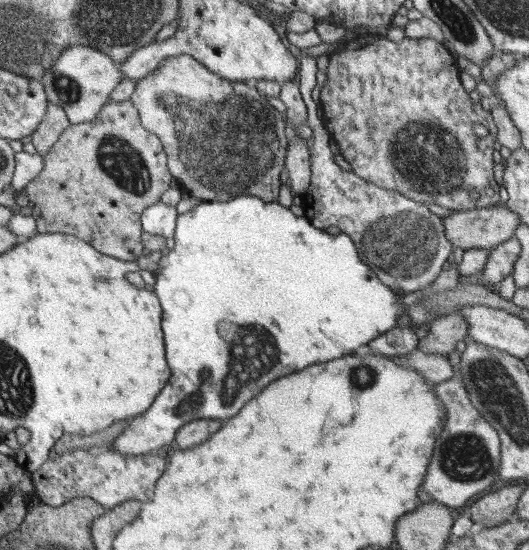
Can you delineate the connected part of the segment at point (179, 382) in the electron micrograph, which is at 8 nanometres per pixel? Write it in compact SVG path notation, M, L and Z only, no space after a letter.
M239 196L229 201L203 201L202 204L179 215L176 222L174 235L175 248L161 257L156 269L158 280L152 284L152 291L157 295L162 306L161 331L166 344L166 356L172 368L172 376L169 383L156 400L143 415L137 415L124 430L117 436L112 444L112 450L125 457L139 457L147 452L156 451L162 446L167 446L176 438L176 432L185 423L201 418L213 419L224 422L226 419L241 412L245 403L253 396L263 391L271 380L277 380L279 376L287 376L295 370L303 370L309 364L315 362L327 362L349 355L359 346L369 344L380 334L397 327L397 319L405 312L401 292L392 290L387 286L367 263L357 254L356 244L345 233L331 235L326 230L317 228L307 217L299 218L289 210L283 208L279 202L268 202L255 196Z

